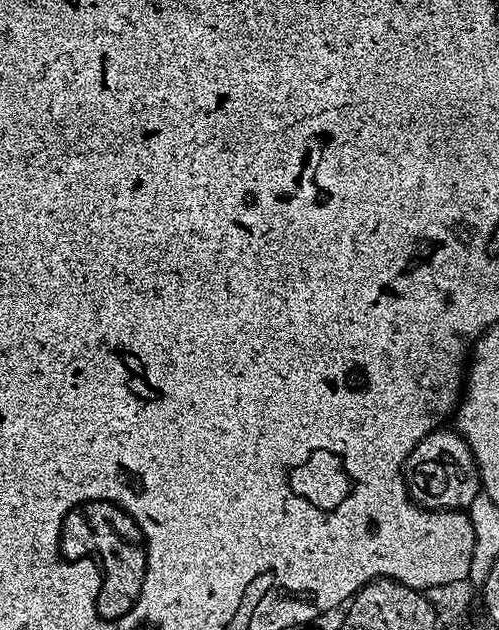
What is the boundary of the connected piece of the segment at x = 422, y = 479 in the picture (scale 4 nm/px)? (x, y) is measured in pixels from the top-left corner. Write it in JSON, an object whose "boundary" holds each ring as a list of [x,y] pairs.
{"boundary":[[[454,429],[443,430],[430,431],[409,453],[403,466],[403,482],[412,499],[421,507],[432,511],[467,509],[481,495],[479,466],[459,432]]]}

